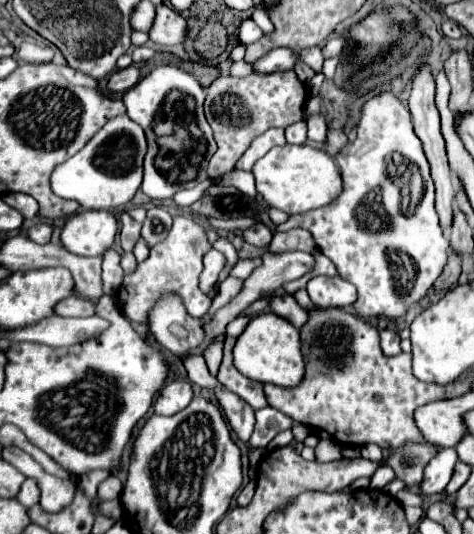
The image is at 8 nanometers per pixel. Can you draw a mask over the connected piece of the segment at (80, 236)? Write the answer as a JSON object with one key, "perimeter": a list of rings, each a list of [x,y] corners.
{"perimeter":[[[87,210],[71,216],[61,230],[61,242],[79,256],[101,256],[113,246],[117,218],[111,210]]]}

